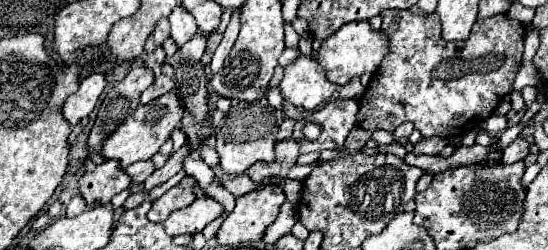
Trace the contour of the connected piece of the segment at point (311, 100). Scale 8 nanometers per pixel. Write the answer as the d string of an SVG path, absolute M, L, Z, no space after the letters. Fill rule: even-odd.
M299 57L291 67L287 67L281 81L283 97L295 107L303 107L305 111L321 107L333 97L335 91L337 85L327 81L323 67L309 57Z

